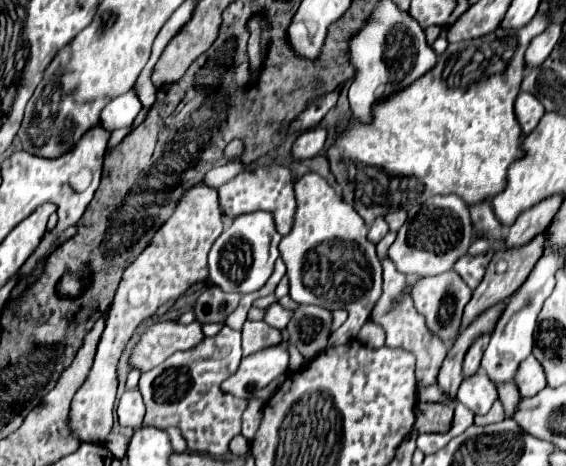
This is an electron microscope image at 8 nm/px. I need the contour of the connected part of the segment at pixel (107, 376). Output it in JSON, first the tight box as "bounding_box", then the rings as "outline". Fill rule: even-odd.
{"bounding_box":[69,186,223,444],"outline":[[[193,186],[183,202],[175,208],[175,214],[157,230],[149,246],[127,266],[117,294],[107,310],[105,330],[101,334],[95,364],[71,402],[69,428],[71,436],[81,442],[103,444],[113,426],[113,406],[117,394],[117,362],[133,336],[135,328],[149,316],[153,316],[169,300],[179,300],[189,292],[189,288],[207,278],[207,252],[217,236],[223,232],[219,196],[215,190],[205,186]]]}

